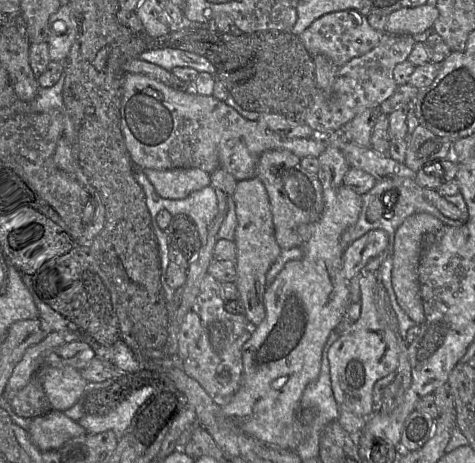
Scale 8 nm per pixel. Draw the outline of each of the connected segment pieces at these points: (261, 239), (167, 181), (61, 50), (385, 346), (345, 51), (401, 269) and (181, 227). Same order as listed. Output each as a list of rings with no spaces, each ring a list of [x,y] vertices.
[[[254,177],[237,181],[233,201],[237,216],[237,227],[233,240],[237,249],[235,261],[237,278],[235,284],[239,291],[239,300],[244,307],[244,315],[257,327],[265,318],[266,274],[279,257],[281,248],[275,239],[269,198],[261,180]]]
[[[199,168],[143,169],[163,198],[183,199],[194,191],[210,186],[210,174]]]
[[[68,4],[61,5],[49,19],[47,37],[49,57],[65,61],[77,35],[77,22]]]
[[[363,270],[361,287],[361,314],[331,345],[328,351],[331,385],[339,408],[369,418],[375,412],[373,388],[375,382],[395,372],[399,365],[399,346],[395,334],[380,320],[374,291],[378,273]]]
[[[347,9],[327,13],[316,19],[298,38],[312,56],[327,56],[336,66],[341,67],[351,59],[373,49],[380,41],[382,32],[375,30],[360,10]]]
[[[421,212],[407,217],[396,231],[393,246],[392,288],[396,299],[406,314],[419,325],[425,314],[420,292],[419,263],[427,236],[437,232],[445,224],[435,216]]]
[[[173,216],[166,232],[188,261],[195,259],[202,244],[195,224],[188,216]]]

